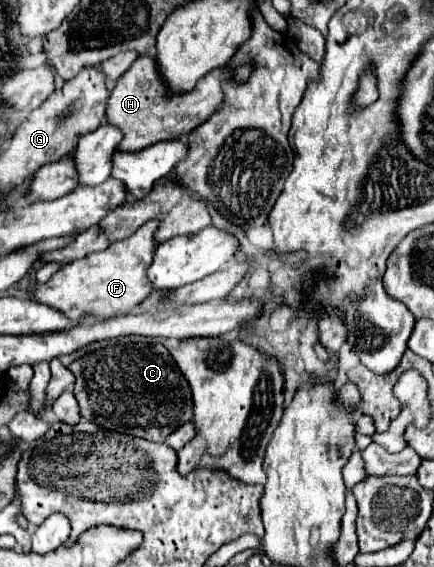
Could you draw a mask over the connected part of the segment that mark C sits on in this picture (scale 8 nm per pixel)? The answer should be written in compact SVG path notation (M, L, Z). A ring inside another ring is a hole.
M119 342L119 344L113 344L113 346L107 346L107 348L99 348L95 352L89 352L85 354L83 358L75 360L69 370L75 374L77 382L75 382L75 398L81 406L81 418L89 420L89 422L95 422L107 430L113 430L113 432L123 432L123 434L131 434L131 436L139 436L139 438L145 438L145 440L151 440L151 442L165 442L167 436L175 430L175 426L181 426L183 422L189 422L191 420L191 390L189 390L189 384L187 380L183 378L181 370L177 368L177 364L171 360L171 354L169 350L161 344L161 342Z

